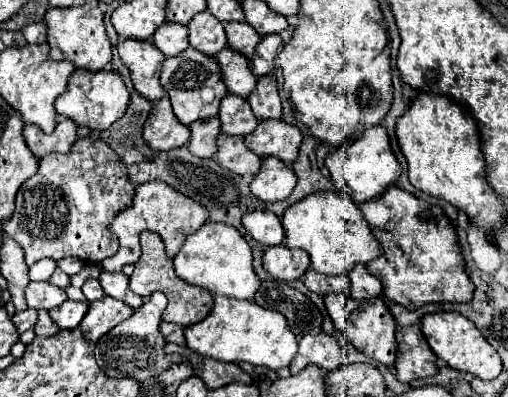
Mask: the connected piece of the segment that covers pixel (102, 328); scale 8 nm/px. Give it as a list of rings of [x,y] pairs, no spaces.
[[[105,296],[89,304],[89,310],[81,320],[79,328],[89,340],[97,342],[103,334],[107,334],[111,328],[115,328],[123,320],[127,320],[131,314],[133,314],[133,308],[129,308],[121,300]]]

